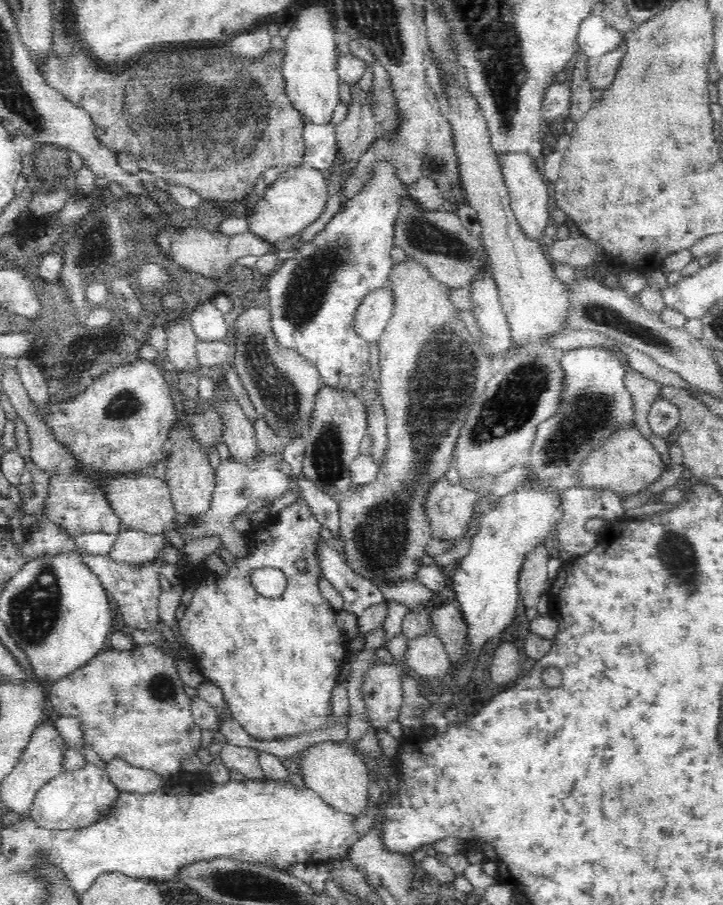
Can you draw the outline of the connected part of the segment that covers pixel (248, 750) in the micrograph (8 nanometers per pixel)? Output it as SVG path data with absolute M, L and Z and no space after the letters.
M224 745L219 753L230 771L232 769L244 774L248 778L262 778L265 774L260 765L257 764L260 750L250 746Z

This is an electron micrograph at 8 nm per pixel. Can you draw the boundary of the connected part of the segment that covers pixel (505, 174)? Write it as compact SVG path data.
M502 151L496 154L496 159L499 164L499 174L502 175L509 196L509 205L518 224L528 236L538 241L548 224L548 188L544 183L543 173L538 169L537 161L530 153L518 151Z

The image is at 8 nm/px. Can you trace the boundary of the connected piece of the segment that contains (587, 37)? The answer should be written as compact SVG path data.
M588 15L579 24L577 46L580 52L590 58L617 47L622 39L623 33L610 26L602 15Z

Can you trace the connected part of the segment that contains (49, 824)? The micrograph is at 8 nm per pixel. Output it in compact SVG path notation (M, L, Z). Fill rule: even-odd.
M86 761L78 770L65 770L38 792L28 814L34 823L50 830L82 830L104 819L121 798L121 790L109 778L107 768Z

